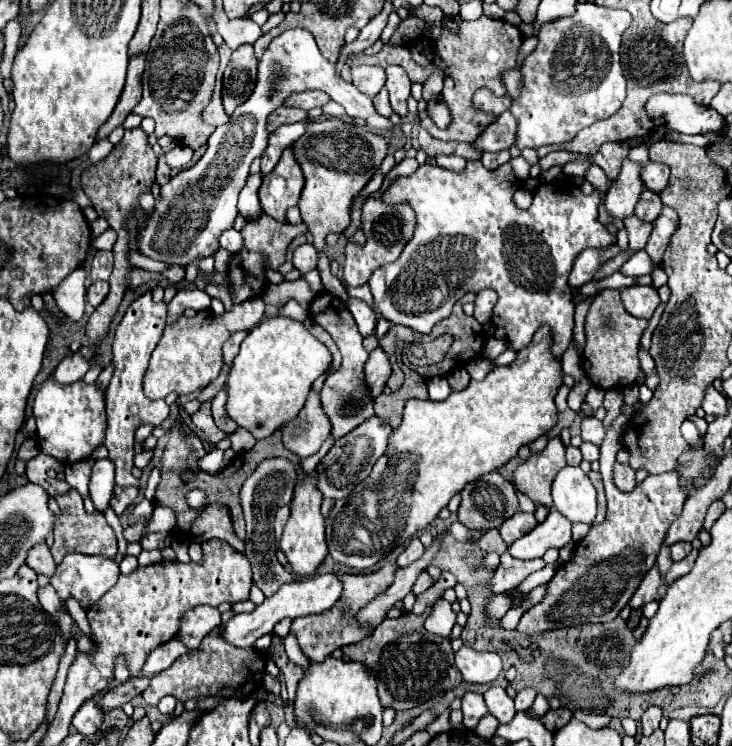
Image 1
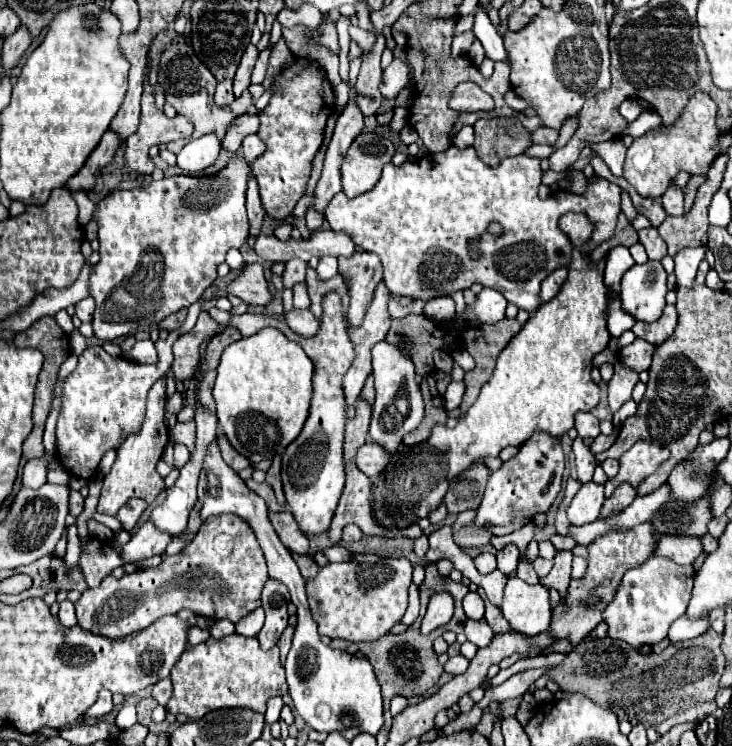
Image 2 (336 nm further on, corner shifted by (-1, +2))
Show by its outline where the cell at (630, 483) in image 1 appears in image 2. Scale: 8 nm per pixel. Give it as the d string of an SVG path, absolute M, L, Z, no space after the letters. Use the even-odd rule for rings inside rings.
M620 483L620 487L616 487L616 491L612 493L612 497L608 497L602 505L602 515L610 515L612 511L622 511L626 509L636 497L636 491L632 491L632 487L628 487L628 483Z

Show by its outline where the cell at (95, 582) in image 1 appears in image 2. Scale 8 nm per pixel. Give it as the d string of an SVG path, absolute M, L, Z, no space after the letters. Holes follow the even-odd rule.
M146 521L132 539L122 547L122 561L124 563L138 563L152 555L162 555L166 545L170 543L170 535L158 531L150 521Z

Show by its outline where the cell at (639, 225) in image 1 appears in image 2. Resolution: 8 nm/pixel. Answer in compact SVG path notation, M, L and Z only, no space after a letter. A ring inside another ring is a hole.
M654 227L640 229L638 237L648 253L648 259L662 259L666 255L666 243L662 241L662 237L658 235L658 231Z

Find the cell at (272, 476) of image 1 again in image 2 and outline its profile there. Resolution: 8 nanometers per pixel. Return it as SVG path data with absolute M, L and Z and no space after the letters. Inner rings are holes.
M268 577L268 581L264 583L264 589L262 589L262 609L266 613L266 623L264 623L262 631L256 635L260 641L260 647L264 651L274 647L278 637L282 635L282 631L286 629L288 603L290 603L290 595L288 595L288 589L284 587L284 583Z

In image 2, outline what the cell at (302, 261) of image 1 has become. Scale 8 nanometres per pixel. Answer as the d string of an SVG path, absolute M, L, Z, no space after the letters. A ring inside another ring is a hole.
M290 259L286 263L286 271L284 271L284 285L286 287L292 287L296 283L302 283L304 277L306 277L306 269L308 269L308 263L302 261L302 259Z

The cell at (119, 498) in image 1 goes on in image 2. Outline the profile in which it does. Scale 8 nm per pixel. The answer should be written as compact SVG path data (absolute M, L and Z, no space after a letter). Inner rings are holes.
M130 499L130 501L118 511L116 517L118 517L120 523L124 525L124 531L132 531L132 529L134 529L134 525L136 525L136 521L142 517L146 505L148 505L148 503L144 503L144 499Z

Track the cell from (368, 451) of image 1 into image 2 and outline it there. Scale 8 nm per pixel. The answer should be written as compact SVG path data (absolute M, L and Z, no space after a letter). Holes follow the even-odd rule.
M380 341L372 349L372 369L376 377L376 403L372 407L370 439L384 447L388 453L394 453L402 443L402 437L414 431L424 417L424 401L420 387L416 383L414 365L408 355L402 355L396 345ZM398 401L406 401L406 409L398 407Z

